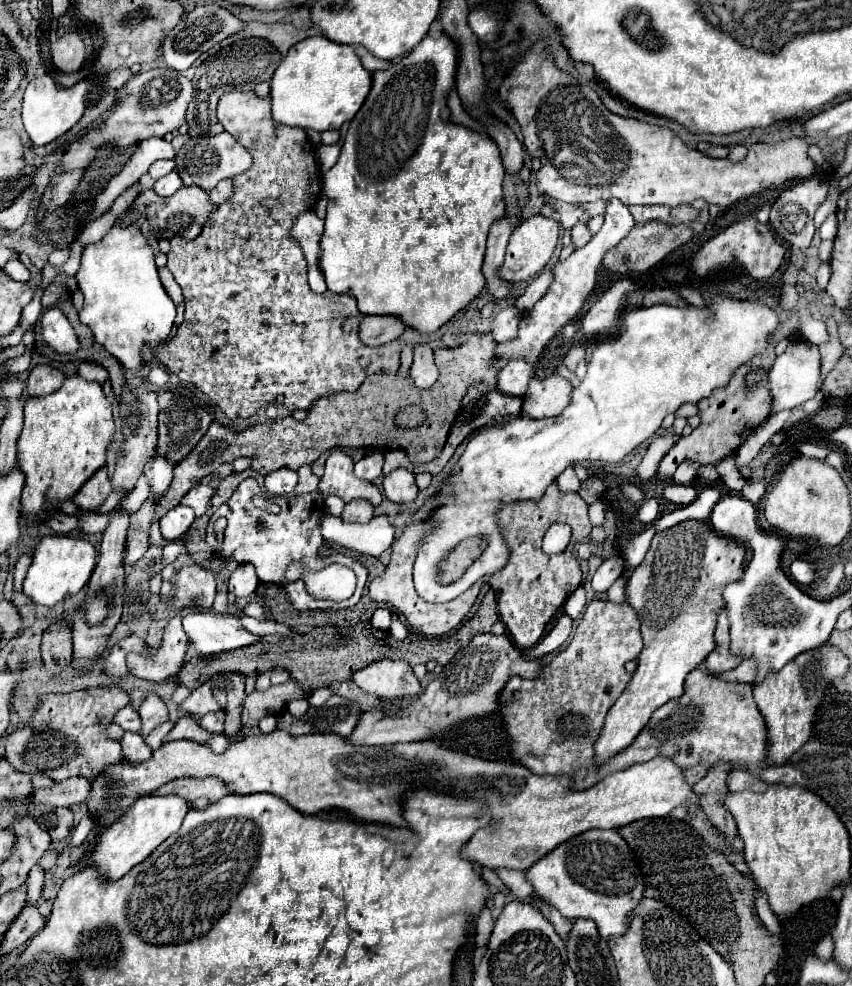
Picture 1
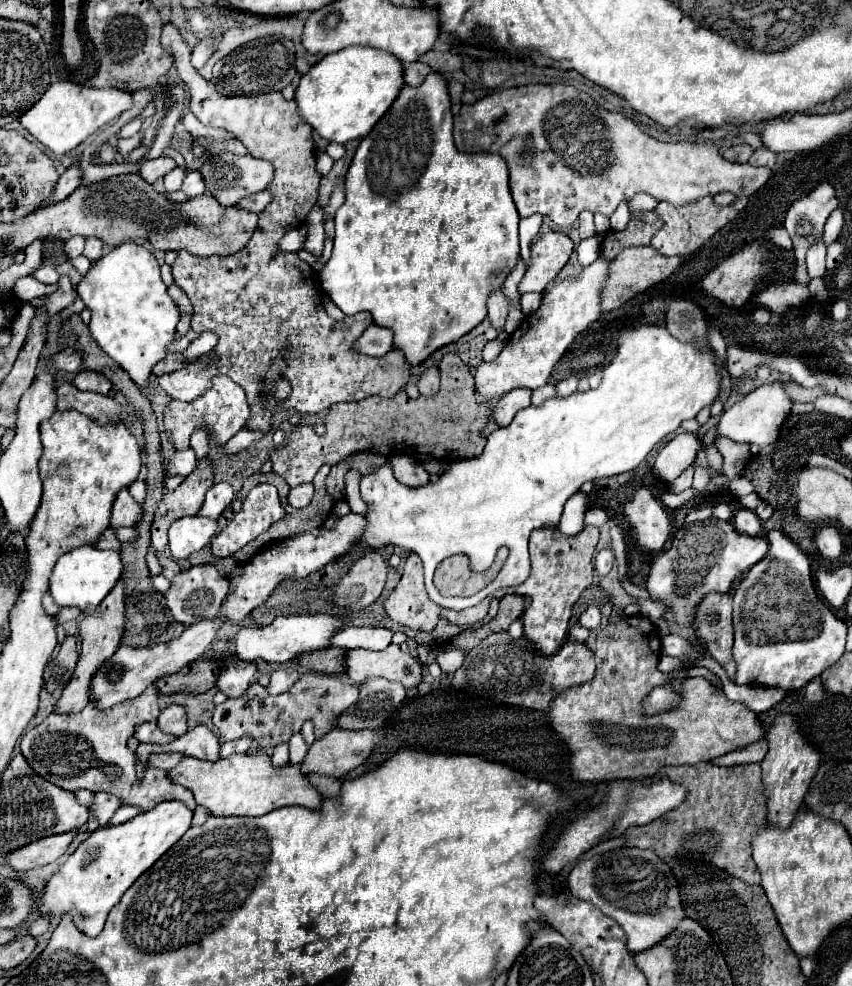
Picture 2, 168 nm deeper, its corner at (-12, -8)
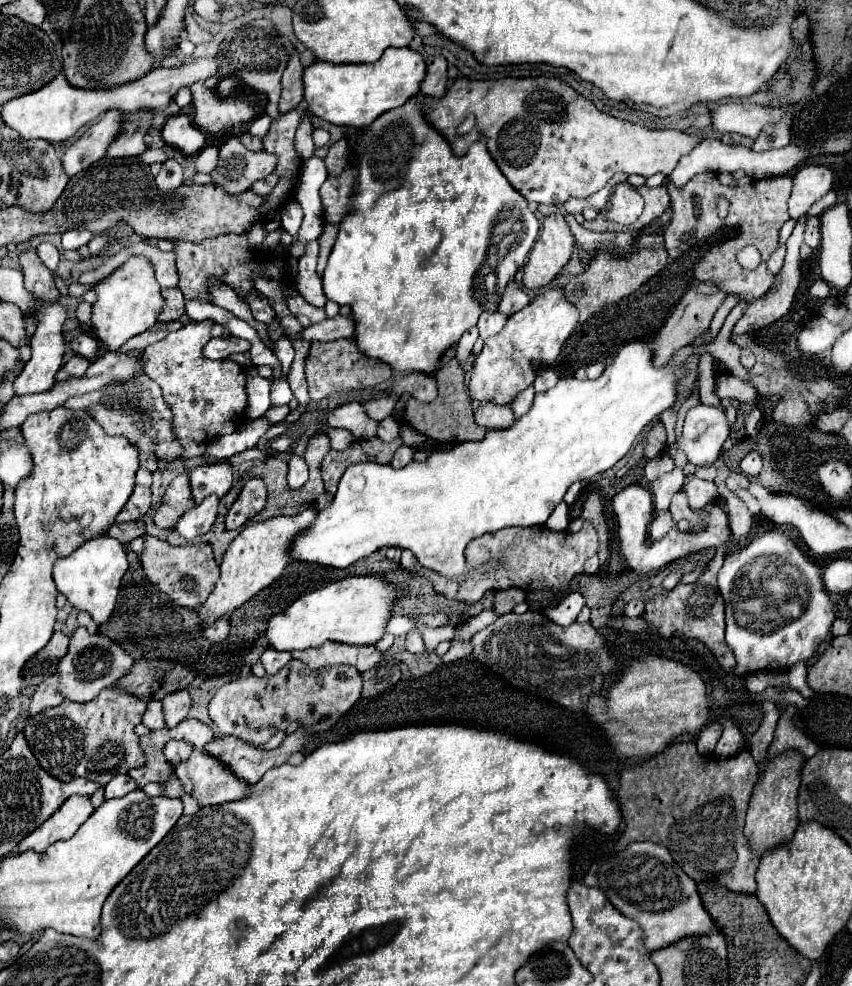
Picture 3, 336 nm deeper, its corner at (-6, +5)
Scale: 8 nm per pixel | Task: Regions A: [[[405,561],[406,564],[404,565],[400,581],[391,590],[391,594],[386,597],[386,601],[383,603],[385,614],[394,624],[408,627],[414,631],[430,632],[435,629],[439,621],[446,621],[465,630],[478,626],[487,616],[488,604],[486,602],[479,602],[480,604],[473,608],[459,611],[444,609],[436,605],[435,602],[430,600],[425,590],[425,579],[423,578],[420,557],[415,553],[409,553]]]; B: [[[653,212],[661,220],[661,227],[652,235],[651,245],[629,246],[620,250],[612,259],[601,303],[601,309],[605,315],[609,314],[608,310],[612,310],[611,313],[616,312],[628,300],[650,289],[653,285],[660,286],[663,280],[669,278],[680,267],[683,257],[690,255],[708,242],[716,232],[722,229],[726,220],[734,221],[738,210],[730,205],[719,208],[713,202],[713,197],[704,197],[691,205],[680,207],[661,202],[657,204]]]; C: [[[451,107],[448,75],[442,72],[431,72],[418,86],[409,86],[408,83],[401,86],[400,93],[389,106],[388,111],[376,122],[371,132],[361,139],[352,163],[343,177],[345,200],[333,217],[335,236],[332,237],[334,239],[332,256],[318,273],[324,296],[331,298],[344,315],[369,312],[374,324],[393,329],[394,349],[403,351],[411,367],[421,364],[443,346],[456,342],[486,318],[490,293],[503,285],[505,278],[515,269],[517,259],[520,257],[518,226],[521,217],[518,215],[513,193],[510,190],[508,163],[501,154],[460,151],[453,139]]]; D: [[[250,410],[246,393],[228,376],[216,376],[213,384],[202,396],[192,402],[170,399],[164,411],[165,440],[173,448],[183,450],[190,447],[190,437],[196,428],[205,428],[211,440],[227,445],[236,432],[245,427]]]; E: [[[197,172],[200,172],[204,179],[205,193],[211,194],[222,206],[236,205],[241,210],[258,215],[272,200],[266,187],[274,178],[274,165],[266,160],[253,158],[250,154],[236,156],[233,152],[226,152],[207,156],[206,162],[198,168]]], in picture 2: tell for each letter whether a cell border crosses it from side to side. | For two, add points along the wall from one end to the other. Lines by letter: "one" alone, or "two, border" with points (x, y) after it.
A: one
B: two, border (651, 245), (666, 255), (680, 255), (682, 257)
C: one
D: one
E: two, border (265, 190), (250, 193), (235, 204)

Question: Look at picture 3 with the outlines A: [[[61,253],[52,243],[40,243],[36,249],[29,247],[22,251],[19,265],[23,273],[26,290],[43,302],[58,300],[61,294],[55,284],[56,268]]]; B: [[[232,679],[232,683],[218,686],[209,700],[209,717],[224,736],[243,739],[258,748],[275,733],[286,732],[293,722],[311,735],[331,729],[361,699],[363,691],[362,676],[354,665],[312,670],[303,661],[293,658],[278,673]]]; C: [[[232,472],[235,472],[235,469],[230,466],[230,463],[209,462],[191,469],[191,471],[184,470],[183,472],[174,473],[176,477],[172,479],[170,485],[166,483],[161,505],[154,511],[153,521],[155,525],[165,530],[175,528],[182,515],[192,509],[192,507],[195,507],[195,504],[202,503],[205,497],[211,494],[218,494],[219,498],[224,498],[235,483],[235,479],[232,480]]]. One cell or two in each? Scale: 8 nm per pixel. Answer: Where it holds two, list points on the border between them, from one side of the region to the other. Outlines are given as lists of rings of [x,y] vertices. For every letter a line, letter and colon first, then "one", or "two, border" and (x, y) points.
A: two, border (37, 248), (37, 256), (53, 271)
B: one
C: two, border (189, 471), (190, 495), (195, 503)

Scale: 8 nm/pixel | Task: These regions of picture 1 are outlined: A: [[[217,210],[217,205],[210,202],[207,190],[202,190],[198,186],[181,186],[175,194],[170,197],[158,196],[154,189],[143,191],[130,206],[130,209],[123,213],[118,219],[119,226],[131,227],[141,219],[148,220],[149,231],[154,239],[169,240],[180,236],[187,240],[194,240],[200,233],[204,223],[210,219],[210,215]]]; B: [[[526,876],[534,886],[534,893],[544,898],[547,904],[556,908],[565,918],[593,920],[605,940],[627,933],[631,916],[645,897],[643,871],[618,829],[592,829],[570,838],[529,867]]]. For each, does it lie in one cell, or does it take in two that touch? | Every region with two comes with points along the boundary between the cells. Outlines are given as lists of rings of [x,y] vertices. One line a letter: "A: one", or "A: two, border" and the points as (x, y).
A: one
B: one

